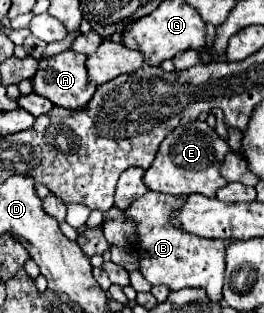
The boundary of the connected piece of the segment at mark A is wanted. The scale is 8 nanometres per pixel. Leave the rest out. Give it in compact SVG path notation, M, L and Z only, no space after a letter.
M66 50L66 52L60 52L60 54L48 58L48 60L42 60L38 64L38 72L32 78L34 94L44 96L54 106L62 106L62 108L68 108L68 110L84 108L90 102L90 98L94 96L94 92L96 92L96 84L88 82L84 62L86 62L86 56L76 54L74 50Z

